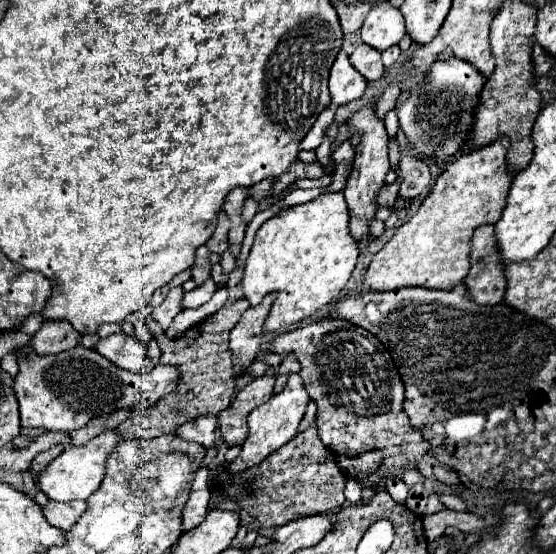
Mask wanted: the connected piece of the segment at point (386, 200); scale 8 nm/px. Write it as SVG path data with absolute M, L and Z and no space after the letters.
M397 181L387 185L387 188L382 188L377 195L378 204L395 209L397 204L398 191L399 183Z

